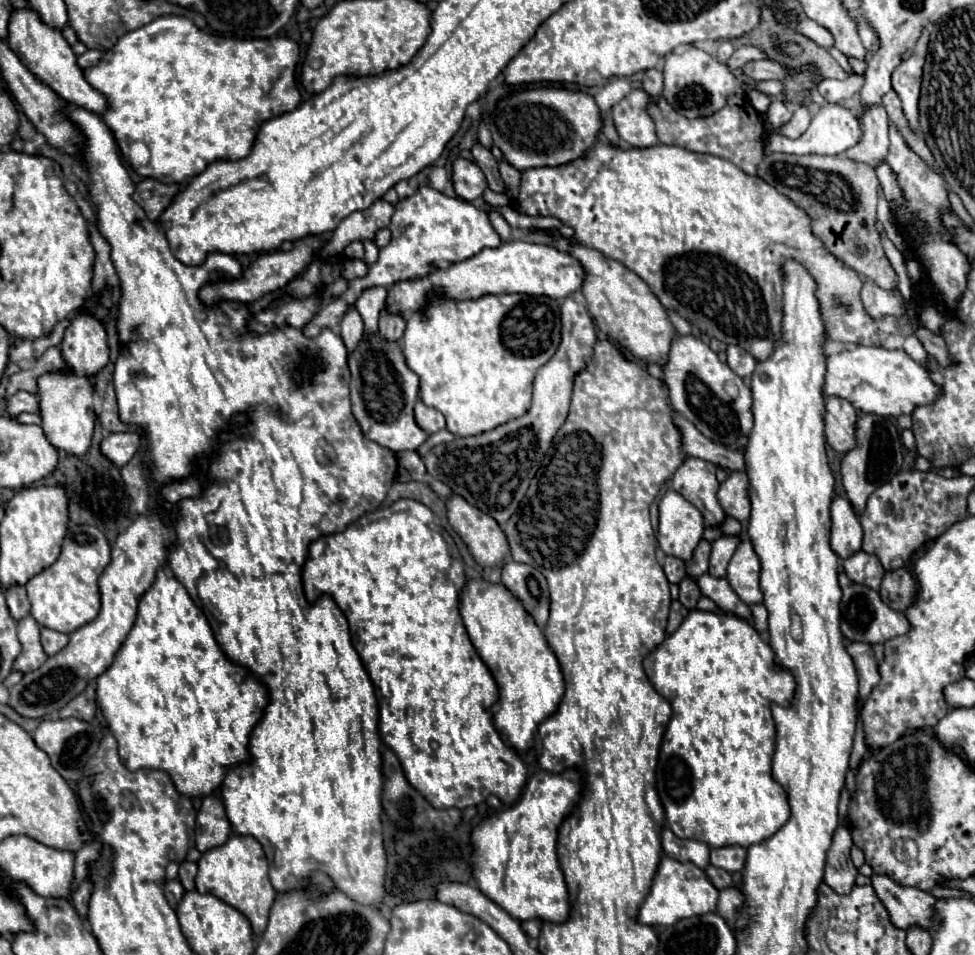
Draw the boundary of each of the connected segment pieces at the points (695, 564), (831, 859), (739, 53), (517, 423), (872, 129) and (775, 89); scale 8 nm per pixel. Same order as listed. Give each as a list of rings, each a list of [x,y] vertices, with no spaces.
[[[700,540],[700,544],[696,546],[692,558],[686,562],[688,578],[696,580],[700,574],[704,574],[708,570],[708,558],[710,558],[710,542]]]
[[[838,826],[832,836],[832,846],[826,854],[826,872],[824,882],[836,890],[838,894],[848,894],[856,880],[856,866],[850,860],[850,848],[852,848],[852,836],[848,826]]]
[[[738,46],[734,50],[734,54],[726,60],[726,66],[734,70],[734,68],[742,68],[750,60],[760,60],[760,58],[766,58],[766,54],[762,50],[758,50],[754,46]]]
[[[566,298],[560,306],[562,316],[562,342],[556,354],[538,370],[534,380],[534,396],[530,410],[494,430],[478,436],[456,436],[452,442],[434,446],[424,464],[432,478],[448,484],[466,502],[492,516],[498,524],[504,524],[524,498],[530,480],[540,468],[544,454],[548,452],[552,438],[568,416],[574,378],[592,360],[592,348],[596,344],[596,326],[584,304]]]
[[[872,106],[864,112],[862,116],[862,124],[864,124],[864,132],[860,142],[846,150],[846,156],[856,160],[856,162],[864,162],[872,168],[880,166],[880,162],[884,162],[886,154],[888,154],[888,114],[882,106]]]
[[[779,80],[756,82],[756,84],[754,84],[754,88],[756,88],[756,90],[760,90],[760,92],[763,92],[765,94],[772,94],[774,98],[777,98],[787,104],[787,100],[783,94],[783,87]]]

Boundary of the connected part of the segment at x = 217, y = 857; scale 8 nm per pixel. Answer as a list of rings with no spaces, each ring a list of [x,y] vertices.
[[[232,834],[228,842],[216,846],[202,854],[198,860],[198,876],[196,876],[196,890],[200,894],[214,894],[216,898],[224,900],[226,904],[234,906],[242,914],[246,914],[254,926],[254,934],[260,936],[268,922],[270,906],[276,898],[276,890],[268,880],[268,862],[260,842],[252,836]]]

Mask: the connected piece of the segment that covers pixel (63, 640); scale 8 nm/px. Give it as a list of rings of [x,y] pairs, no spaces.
[[[42,628],[40,634],[42,634],[44,652],[46,652],[48,656],[60,652],[60,650],[68,644],[68,634],[62,634],[62,632],[56,632],[56,630],[50,630],[50,628]]]

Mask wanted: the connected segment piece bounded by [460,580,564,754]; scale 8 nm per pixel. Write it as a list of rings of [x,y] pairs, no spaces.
[[[468,580],[468,584],[464,586],[464,590],[460,594],[460,614],[464,618],[468,636],[474,644],[476,652],[480,654],[484,664],[490,668],[490,672],[498,684],[498,690],[500,690],[500,702],[492,710],[492,722],[506,746],[510,746],[510,748],[514,746],[514,750],[518,754],[526,754],[534,744],[534,734],[536,734],[538,726],[546,718],[556,714],[556,710],[562,702],[564,676],[562,676],[560,664],[558,664],[554,652],[550,650],[542,630],[536,626],[534,618],[524,610],[524,606],[502,584],[490,584],[486,580]]]

